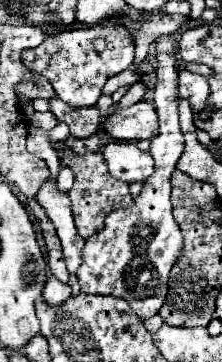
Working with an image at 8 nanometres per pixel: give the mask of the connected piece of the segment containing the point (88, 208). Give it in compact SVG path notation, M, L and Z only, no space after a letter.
M51 141L51 145L55 149L61 149L61 151L57 151L59 163L63 167L73 169L75 183L69 191L69 197L71 197L71 205L73 205L75 227L83 239L87 239L87 237L91 237L103 229L103 221L111 213L111 209L133 205L133 197L129 195L129 185L125 181L111 177L107 163L105 163L105 157L101 153L85 153L85 155L71 153L71 149L65 145L65 141Z

